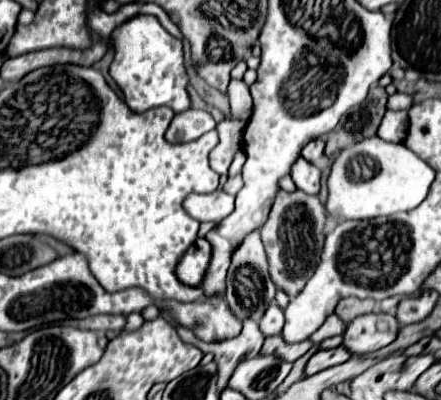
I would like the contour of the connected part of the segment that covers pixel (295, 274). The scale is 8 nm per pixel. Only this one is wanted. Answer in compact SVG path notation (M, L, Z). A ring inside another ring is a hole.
M279 191L273 209L269 213L267 223L261 227L261 239L269 259L269 273L277 287L281 287L289 297L295 297L309 275L313 275L319 255L323 249L315 249L323 241L323 225L325 225L325 207L313 195L305 195L303 191Z

